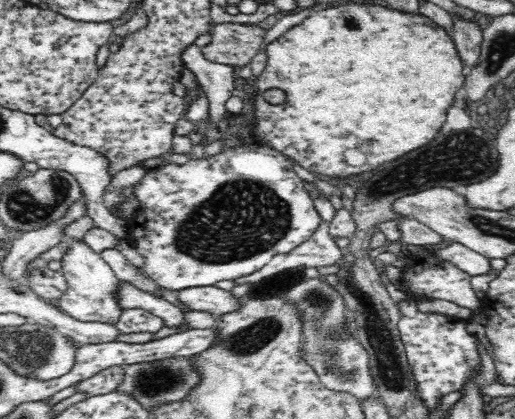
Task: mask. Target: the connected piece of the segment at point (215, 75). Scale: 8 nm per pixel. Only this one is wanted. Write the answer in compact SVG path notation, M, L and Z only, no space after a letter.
M189 45L182 52L186 70L194 75L200 85L201 93L209 101L209 123L219 123L226 113L228 100L238 93L237 73L233 65L209 62L200 47Z

